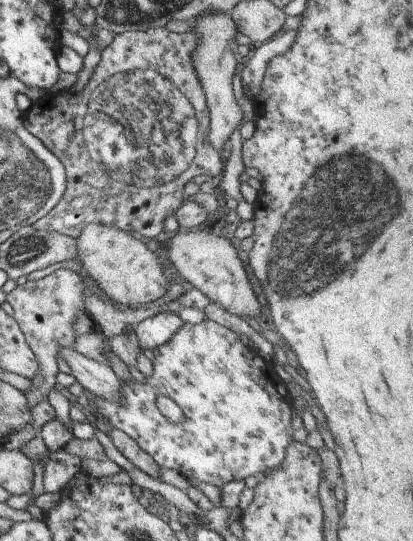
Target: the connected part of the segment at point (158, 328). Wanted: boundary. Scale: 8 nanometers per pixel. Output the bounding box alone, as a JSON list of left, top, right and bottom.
[134,309,181,353]

